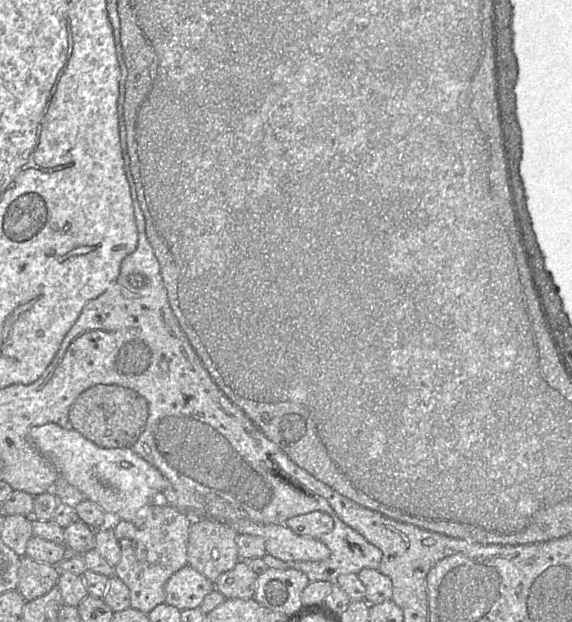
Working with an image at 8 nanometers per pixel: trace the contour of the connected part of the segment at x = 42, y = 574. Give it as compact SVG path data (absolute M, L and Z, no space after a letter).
M20 557L16 590L30 601L48 593L58 582L60 571L56 565L37 562L30 557Z

